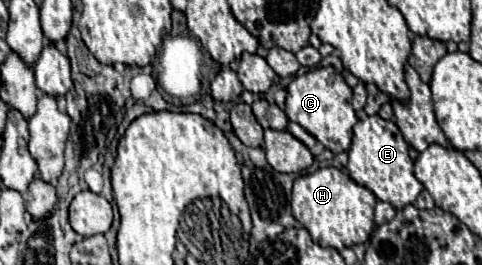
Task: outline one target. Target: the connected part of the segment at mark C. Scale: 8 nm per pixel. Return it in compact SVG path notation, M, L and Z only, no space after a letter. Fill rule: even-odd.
M318 66L316 70L296 76L288 84L286 94L288 96L286 96L284 110L292 122L298 122L304 130L308 130L312 136L316 136L328 150L332 150L332 152L348 150L350 140L352 140L352 126L358 122L358 118L350 104L352 88L344 82L342 74L334 66ZM326 68L330 68L330 82L328 82Z

